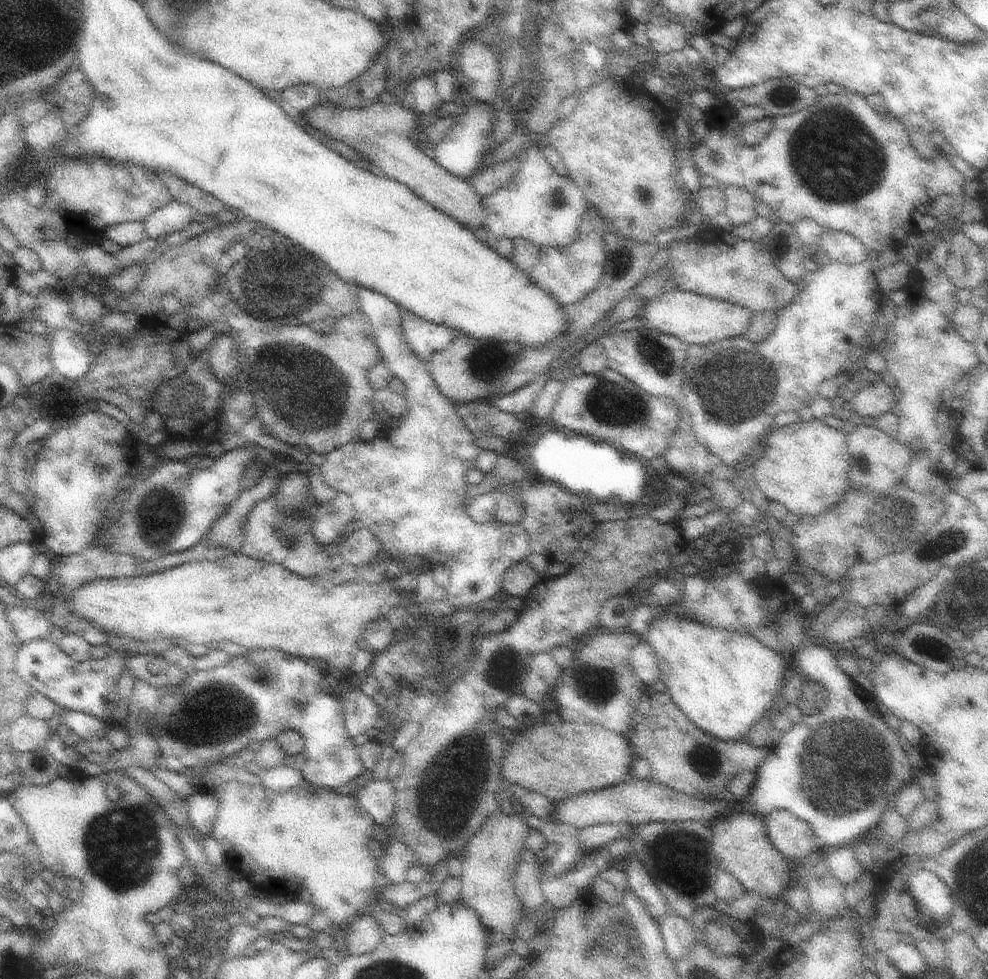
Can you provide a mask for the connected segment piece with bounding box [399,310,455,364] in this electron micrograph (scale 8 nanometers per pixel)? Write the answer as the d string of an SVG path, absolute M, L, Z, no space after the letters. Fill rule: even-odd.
M401 310L399 316L401 316L401 330L405 342L409 344L413 354L421 358L421 362L429 364L435 352L443 352L453 344L455 330L449 330L447 326L441 324L425 322L407 310Z

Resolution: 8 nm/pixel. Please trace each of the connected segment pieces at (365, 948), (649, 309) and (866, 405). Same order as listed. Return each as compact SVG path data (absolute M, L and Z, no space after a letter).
M367 914L361 916L359 920L349 924L347 936L345 936L345 948L347 948L347 956L361 956L361 954L369 954L381 940L383 940L385 932L383 928L377 924L377 920Z
M677 288L671 292L659 292L657 298L649 300L647 304L643 302L641 308L643 308L643 314L637 318L645 320L645 328L675 336L687 346L705 346L705 344L715 344L721 340L745 338L755 316L755 312L743 306L711 300L699 294L691 294L691 292L681 292Z
M879 380L873 384L861 386L847 406L859 418L867 416L867 418L879 420L883 414L893 412L897 408L897 402L899 402L897 390L891 390L887 384Z

